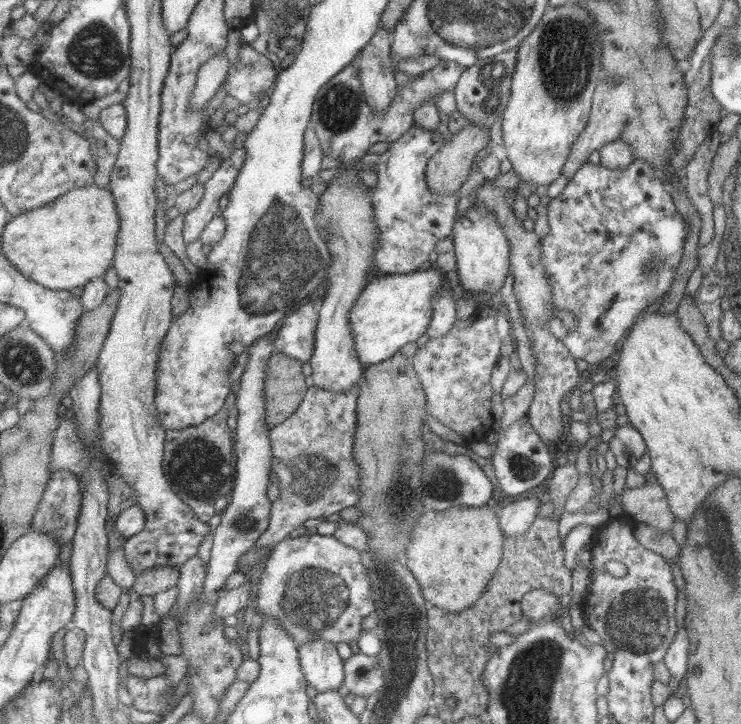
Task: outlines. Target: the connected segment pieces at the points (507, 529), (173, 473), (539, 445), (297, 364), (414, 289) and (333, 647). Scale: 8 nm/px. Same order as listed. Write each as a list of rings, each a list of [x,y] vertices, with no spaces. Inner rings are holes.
[[[537,497],[518,499],[499,508],[499,525],[506,537],[523,535],[537,518],[540,504]]]
[[[224,408],[204,425],[167,431],[165,467],[168,479],[204,522],[210,522],[216,514],[219,514],[216,502],[234,492],[237,486],[239,470],[236,438],[228,418],[230,418],[230,410]]]
[[[524,417],[500,431],[492,468],[504,493],[516,496],[544,483],[555,470],[552,460],[548,443],[540,438],[529,420]]]
[[[276,351],[271,358],[267,379],[267,422],[273,429],[286,423],[303,405],[311,388],[311,380],[304,374],[304,362]]]
[[[424,267],[410,274],[379,275],[364,289],[356,308],[352,309],[352,328],[360,359],[368,368],[381,364],[400,354],[412,342],[417,343],[428,334],[434,320],[434,301],[443,292],[447,282],[445,272],[439,267]]]
[[[316,640],[299,646],[303,669],[318,692],[340,690],[347,681],[347,660],[336,642]]]

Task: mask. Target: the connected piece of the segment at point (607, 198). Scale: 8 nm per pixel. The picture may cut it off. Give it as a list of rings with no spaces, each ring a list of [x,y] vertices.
[[[635,158],[628,167],[622,170],[610,170],[606,166],[602,166],[601,163],[593,164],[590,161],[584,162],[578,168],[576,174],[568,179],[564,190],[556,198],[551,198],[547,204],[547,218],[550,224],[550,233],[540,239],[540,246],[542,246],[540,262],[542,262],[542,266],[544,266],[546,274],[548,274],[550,286],[552,286],[552,296],[554,296],[552,297],[552,306],[558,310],[572,311],[578,317],[578,328],[568,330],[560,318],[552,315],[552,319],[548,321],[548,332],[556,339],[561,340],[574,358],[584,360],[593,368],[596,368],[601,361],[606,361],[616,350],[620,350],[622,339],[625,337],[628,329],[638,321],[642,312],[657,306],[662,298],[668,294],[677,268],[681,262],[688,226],[686,226],[684,216],[678,212],[678,208],[676,208],[670,192],[665,188],[665,182],[662,180],[662,172],[654,170],[648,162],[644,162],[640,158]]]

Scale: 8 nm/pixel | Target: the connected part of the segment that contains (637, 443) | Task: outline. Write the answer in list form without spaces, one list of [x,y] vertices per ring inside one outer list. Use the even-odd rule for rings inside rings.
[[[630,424],[616,427],[614,437],[608,443],[607,448],[614,452],[617,465],[627,469],[635,467],[643,454],[648,452],[640,431]]]

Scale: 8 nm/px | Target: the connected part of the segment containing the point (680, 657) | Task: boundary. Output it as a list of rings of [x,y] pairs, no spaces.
[[[685,628],[677,629],[676,636],[674,636],[674,640],[672,640],[672,644],[670,644],[666,651],[663,660],[671,674],[668,686],[672,694],[677,694],[676,692],[680,688],[680,682],[687,677],[688,652],[690,652],[688,632]]]

